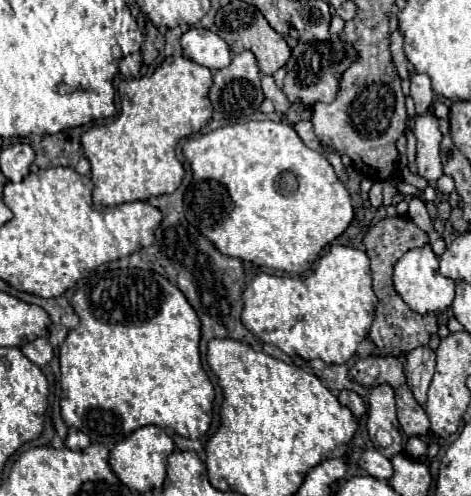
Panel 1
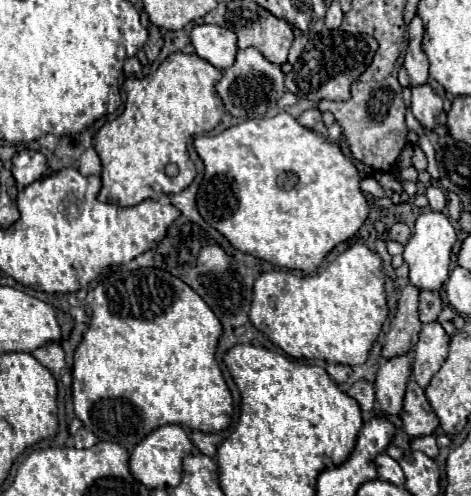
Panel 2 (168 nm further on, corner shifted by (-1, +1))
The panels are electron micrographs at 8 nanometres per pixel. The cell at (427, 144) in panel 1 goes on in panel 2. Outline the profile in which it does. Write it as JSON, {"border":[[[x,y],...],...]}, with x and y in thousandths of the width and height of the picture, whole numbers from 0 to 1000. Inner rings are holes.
{"border":[[[913,169],[875,173],[875,230],[896,254],[921,262],[934,226],[938,226],[938,194],[930,194]]]}

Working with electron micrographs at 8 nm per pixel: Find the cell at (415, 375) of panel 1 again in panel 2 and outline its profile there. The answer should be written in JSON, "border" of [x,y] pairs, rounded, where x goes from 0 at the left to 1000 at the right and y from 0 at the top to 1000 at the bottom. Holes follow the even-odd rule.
{"border":[[[909,649],[896,657],[892,685],[879,706],[879,766],[904,782],[917,758],[934,746],[938,730],[951,718],[955,677],[938,661],[934,649]]]}

